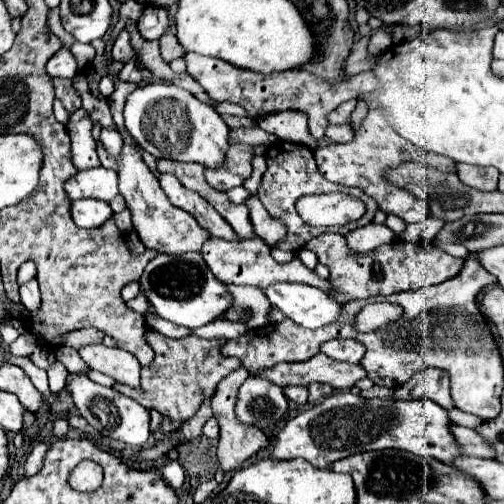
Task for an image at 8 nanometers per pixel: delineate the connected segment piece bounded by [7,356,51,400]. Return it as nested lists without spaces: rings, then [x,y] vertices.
[[[11,356],[8,361],[11,364],[20,366],[26,374],[28,374],[32,383],[43,395],[43,399],[47,399],[51,394],[48,385],[47,371],[35,366],[28,357],[15,357]]]

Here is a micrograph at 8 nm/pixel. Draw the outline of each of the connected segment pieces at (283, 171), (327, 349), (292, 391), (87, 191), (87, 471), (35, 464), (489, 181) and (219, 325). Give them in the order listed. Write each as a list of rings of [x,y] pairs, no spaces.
[[[279,141],[279,143],[273,143],[269,145],[269,149],[265,151],[265,159],[267,159],[267,171],[261,179],[261,185],[259,185],[259,191],[257,191],[257,197],[261,199],[261,203],[265,205],[265,209],[269,211],[269,215],[273,217],[279,217],[285,225],[287,225],[287,237],[285,241],[281,241],[279,249],[283,251],[297,251],[301,249],[309,239],[317,237],[317,235],[323,235],[323,227],[311,227],[307,225],[303,219],[299,219],[297,211],[295,211],[295,201],[303,195],[311,195],[311,193],[333,193],[333,191],[341,191],[341,193],[349,193],[357,199],[361,199],[365,205],[367,205],[367,213],[365,217],[361,217],[359,221],[355,223],[349,223],[349,225],[343,225],[343,227],[333,227],[335,233],[341,233],[341,235],[347,235],[349,231],[357,229],[357,227],[365,227],[373,221],[373,215],[375,211],[379,209],[377,203],[365,195],[361,189],[357,187],[345,187],[345,185],[337,185],[337,183],[331,183],[327,181],[319,169],[317,169],[317,163],[315,163],[315,157],[313,157],[313,151],[307,147],[307,145],[301,145],[301,143],[289,143],[289,141]]]
[[[331,339],[321,345],[321,351],[327,357],[333,357],[337,361],[349,361],[351,363],[351,343],[359,343],[355,339]]]
[[[293,385],[293,387],[285,387],[283,391],[285,391],[285,397],[287,399],[291,399],[295,403],[307,403],[307,387]]]
[[[95,167],[87,171],[79,171],[69,183],[65,183],[65,191],[71,199],[101,199],[111,201],[117,189],[117,173],[105,167]]]
[[[81,461],[81,465],[77,465],[69,475],[71,489],[81,493],[99,489],[101,481],[103,481],[103,469],[93,461]]]
[[[39,443],[39,445],[35,445],[35,449],[31,451],[31,455],[27,457],[27,465],[25,465],[25,473],[27,473],[27,475],[35,475],[35,473],[41,471],[43,459],[45,459],[47,451],[49,451],[49,443]]]
[[[461,163],[461,165],[457,165],[457,175],[465,185],[469,185],[473,189],[479,189],[479,191],[497,189],[499,171],[493,167],[477,167],[477,165]]]
[[[217,319],[213,323],[207,323],[205,327],[201,329],[195,329],[193,331],[197,337],[225,337],[225,339],[237,339],[241,335],[247,333],[245,325],[241,323],[231,323],[231,321],[223,321],[223,319]]]

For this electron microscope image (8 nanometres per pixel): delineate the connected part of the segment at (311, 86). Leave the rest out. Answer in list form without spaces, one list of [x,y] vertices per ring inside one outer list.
[[[187,53],[187,73],[205,89],[205,93],[215,101],[229,101],[245,107],[253,119],[265,117],[271,113],[297,109],[309,115],[309,131],[317,139],[323,137],[325,127],[329,125],[327,115],[335,111],[343,101],[357,99],[359,95],[373,93],[379,89],[379,79],[373,71],[365,71],[359,75],[353,75],[339,83],[327,83],[325,79],[309,73],[309,71],[287,71],[285,75],[257,75],[253,71],[241,71],[239,67],[227,65],[221,59],[215,57],[203,57],[197,53]]]

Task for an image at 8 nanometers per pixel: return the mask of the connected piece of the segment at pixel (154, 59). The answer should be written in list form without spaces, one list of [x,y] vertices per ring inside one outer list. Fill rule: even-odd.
[[[129,23],[125,27],[131,33],[131,43],[139,55],[139,63],[149,69],[153,75],[157,75],[159,79],[173,83],[177,79],[181,79],[181,75],[174,73],[169,65],[164,62],[160,54],[159,41],[145,41],[139,33],[137,33],[137,25]]]

